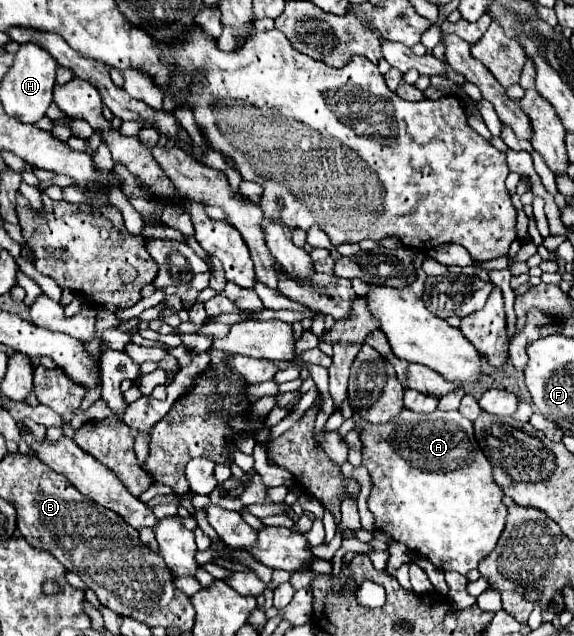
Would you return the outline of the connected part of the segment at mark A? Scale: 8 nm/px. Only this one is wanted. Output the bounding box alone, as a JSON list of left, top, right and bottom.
[360,410,506,574]

